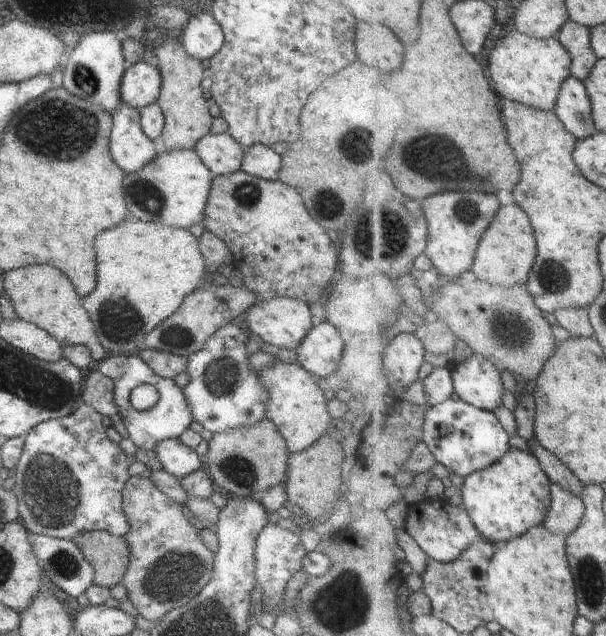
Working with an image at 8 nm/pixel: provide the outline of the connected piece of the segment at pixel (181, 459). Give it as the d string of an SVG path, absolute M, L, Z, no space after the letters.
M179 439L163 440L159 442L159 446L155 446L154 451L163 471L178 480L205 468L203 457L200 457L195 449L184 446Z

